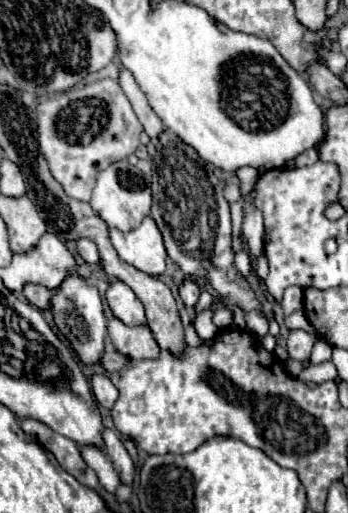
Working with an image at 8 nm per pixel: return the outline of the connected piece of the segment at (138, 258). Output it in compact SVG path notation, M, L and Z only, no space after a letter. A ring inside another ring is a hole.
M147 216L141 226L131 232L121 232L113 228L111 242L119 258L135 266L137 270L151 276L161 276L165 272L167 252L163 246L161 232L157 230L157 224L151 216Z

